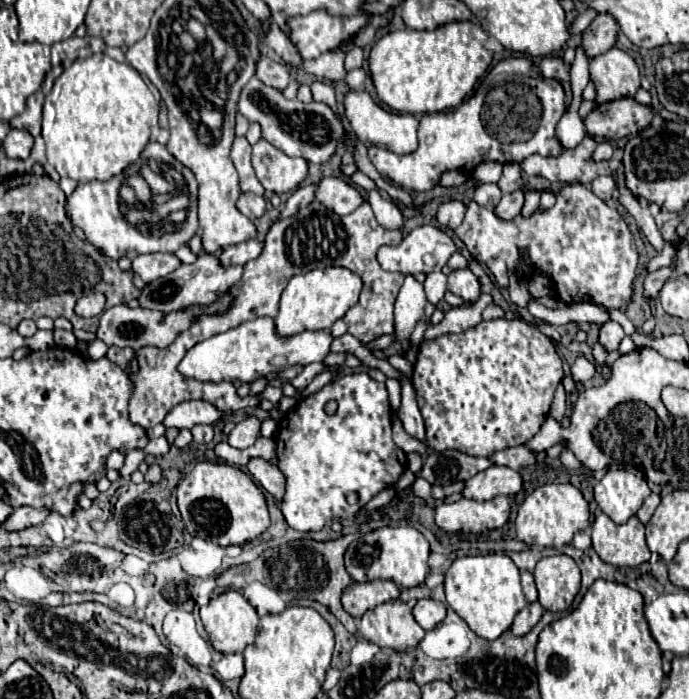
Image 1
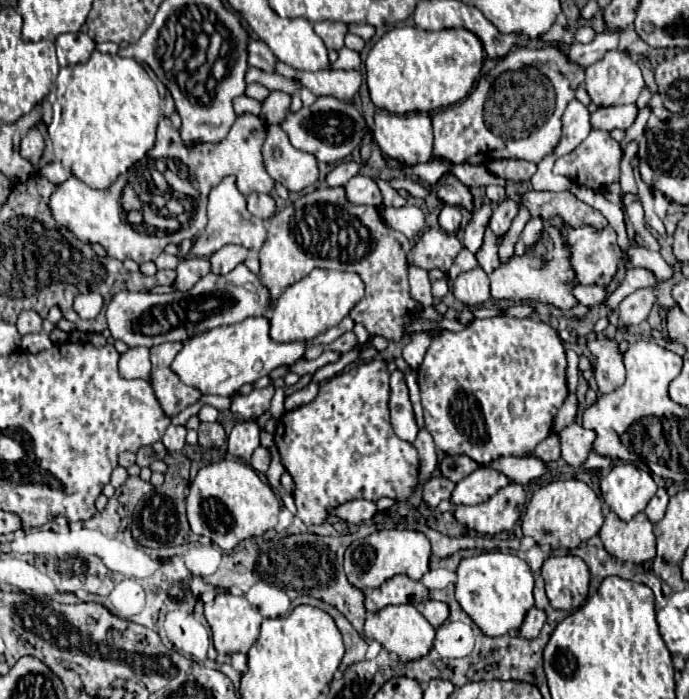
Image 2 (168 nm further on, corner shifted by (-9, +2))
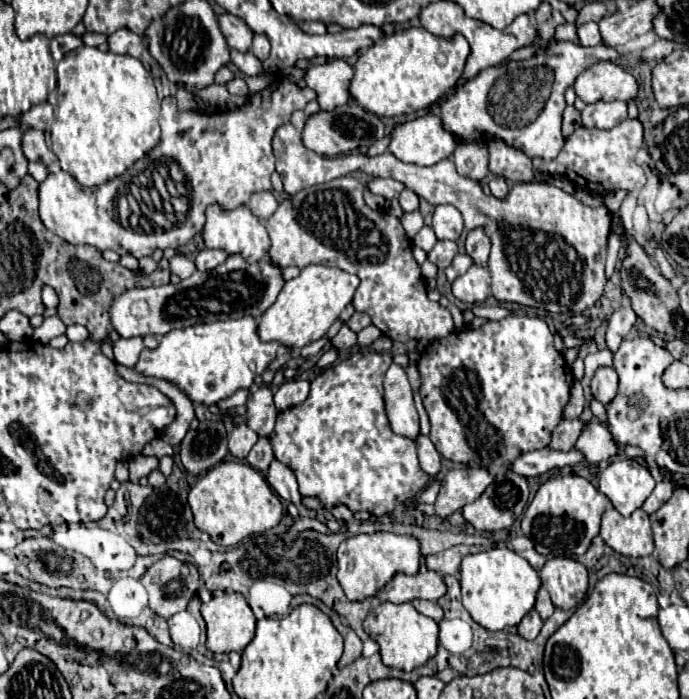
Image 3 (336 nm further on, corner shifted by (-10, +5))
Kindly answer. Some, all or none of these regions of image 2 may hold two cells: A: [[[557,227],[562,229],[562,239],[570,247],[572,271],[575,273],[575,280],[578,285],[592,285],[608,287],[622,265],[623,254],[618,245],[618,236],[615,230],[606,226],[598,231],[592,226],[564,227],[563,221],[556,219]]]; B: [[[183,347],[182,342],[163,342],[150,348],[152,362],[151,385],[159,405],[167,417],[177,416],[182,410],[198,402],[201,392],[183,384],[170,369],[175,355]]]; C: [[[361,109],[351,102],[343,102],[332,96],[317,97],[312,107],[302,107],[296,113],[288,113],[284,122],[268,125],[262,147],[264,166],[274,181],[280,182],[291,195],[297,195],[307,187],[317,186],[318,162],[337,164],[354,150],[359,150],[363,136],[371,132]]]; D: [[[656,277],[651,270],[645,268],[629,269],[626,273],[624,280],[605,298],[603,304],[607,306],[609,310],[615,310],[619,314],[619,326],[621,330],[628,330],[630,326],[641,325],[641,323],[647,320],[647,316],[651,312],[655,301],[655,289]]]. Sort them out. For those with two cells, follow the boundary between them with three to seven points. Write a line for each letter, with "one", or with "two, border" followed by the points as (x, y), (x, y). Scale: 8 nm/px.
A: one
B: one
C: two, border (280, 124), (288, 140), (297, 149), (310, 153), (318, 161)
D: two, border (652, 287), (636, 288), (617, 306), (617, 310)

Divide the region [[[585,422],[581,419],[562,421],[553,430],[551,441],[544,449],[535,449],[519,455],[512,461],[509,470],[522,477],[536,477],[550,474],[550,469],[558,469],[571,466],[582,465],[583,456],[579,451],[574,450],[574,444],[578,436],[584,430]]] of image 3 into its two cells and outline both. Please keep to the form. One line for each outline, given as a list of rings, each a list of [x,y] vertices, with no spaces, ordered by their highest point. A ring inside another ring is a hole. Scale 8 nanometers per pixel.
[[[562,418],[562,421],[553,430],[550,444],[547,447],[555,451],[570,451],[574,448],[578,436],[584,430],[585,422],[581,419],[568,420]]]
[[[546,446],[544,449],[535,449],[535,451],[528,451],[528,453],[519,455],[515,461],[512,461],[509,470],[517,473],[517,475],[529,478],[543,474],[548,475],[550,469],[555,469],[554,472],[556,472],[558,469],[567,466],[576,468],[582,463],[582,454],[574,448],[564,452],[555,451]]]

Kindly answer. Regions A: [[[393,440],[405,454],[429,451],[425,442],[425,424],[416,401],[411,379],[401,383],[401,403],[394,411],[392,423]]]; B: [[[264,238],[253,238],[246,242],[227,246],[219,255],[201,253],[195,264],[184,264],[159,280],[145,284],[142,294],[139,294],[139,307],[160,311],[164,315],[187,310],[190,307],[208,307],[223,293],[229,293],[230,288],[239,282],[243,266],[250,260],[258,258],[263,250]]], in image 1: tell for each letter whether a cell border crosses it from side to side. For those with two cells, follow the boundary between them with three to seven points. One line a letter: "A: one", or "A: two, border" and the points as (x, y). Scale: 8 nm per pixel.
A: two, border (394, 416), (400, 421), (405, 431), (415, 438), (424, 441)
B: two, border (219, 255), (218, 260), (224, 266), (238, 264), (242, 267)

